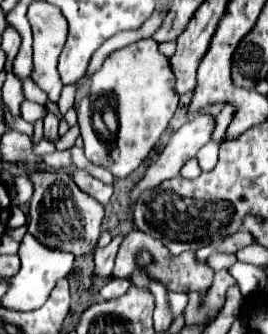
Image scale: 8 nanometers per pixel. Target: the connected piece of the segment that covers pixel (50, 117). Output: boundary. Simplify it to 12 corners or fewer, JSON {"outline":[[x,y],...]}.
{"outline":[[48,111],[44,117],[44,137],[58,137],[60,117]]}

